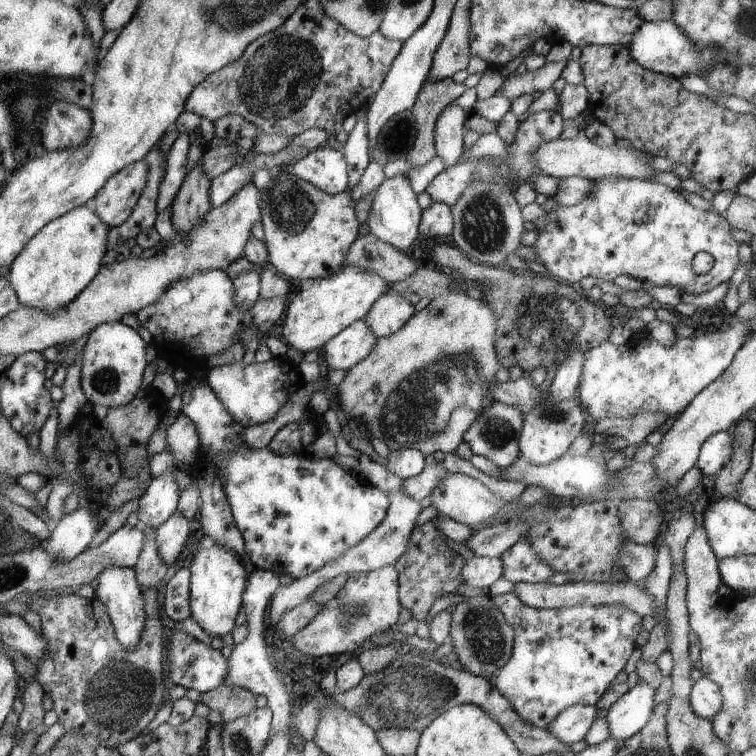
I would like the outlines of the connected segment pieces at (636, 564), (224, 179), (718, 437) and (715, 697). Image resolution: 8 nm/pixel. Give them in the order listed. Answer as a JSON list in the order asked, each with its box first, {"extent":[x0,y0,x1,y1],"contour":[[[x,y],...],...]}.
[{"extent":[617,541,657,584],"contour":[[[630,541],[621,548],[617,562],[625,571],[627,578],[638,584],[652,572],[656,557],[657,554],[651,544],[641,545]]]},{"extent":[209,165,253,208],"contour":[[[234,165],[233,168],[223,172],[220,176],[213,178],[209,188],[209,199],[212,201],[212,208],[221,207],[222,204],[233,198],[233,194],[252,183],[253,173],[248,170],[248,166],[240,167]]]},{"extent":[697,431,733,476],"contour":[[[728,431],[717,432],[702,443],[697,460],[697,469],[706,476],[717,474],[733,454],[733,436]]]},{"extent":[689,676,724,721],"contour":[[[704,676],[694,683],[689,701],[693,707],[693,711],[699,717],[708,719],[709,721],[721,710],[722,703],[724,702],[721,695],[721,687]]]}]

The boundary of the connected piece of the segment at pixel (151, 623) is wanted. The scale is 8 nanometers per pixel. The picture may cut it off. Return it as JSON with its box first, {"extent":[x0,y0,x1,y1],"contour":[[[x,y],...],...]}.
{"extent":[29,527,169,748],"contour":[[[146,527],[143,531],[147,536],[145,548],[133,568],[136,570],[137,583],[145,599],[145,632],[134,648],[126,648],[118,640],[118,636],[114,636],[116,629],[112,628],[112,623],[106,624],[104,618],[106,604],[96,596],[87,599],[73,593],[53,597],[50,600],[34,598],[29,604],[29,608],[40,616],[41,634],[49,642],[49,651],[41,661],[36,662],[35,680],[42,686],[44,694],[52,699],[58,722],[64,726],[64,730],[92,738],[96,740],[96,744],[106,748],[118,748],[120,744],[142,734],[142,730],[152,722],[156,712],[165,704],[166,680],[163,677],[165,630],[162,626],[157,590],[169,566],[160,558],[155,543],[155,530]]]}

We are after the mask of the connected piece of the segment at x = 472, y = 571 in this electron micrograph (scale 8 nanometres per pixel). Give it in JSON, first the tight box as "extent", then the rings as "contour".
{"extent":[461,555,504,588],"contour":[[[474,555],[465,560],[465,566],[462,567],[461,577],[468,586],[472,588],[488,588],[496,580],[502,577],[504,564],[500,557],[479,557]]]}

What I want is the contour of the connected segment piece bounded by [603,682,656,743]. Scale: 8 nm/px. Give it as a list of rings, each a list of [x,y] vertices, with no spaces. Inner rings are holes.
[[[644,682],[639,683],[614,702],[603,717],[608,723],[610,738],[622,743],[644,728],[655,707],[655,690]]]

